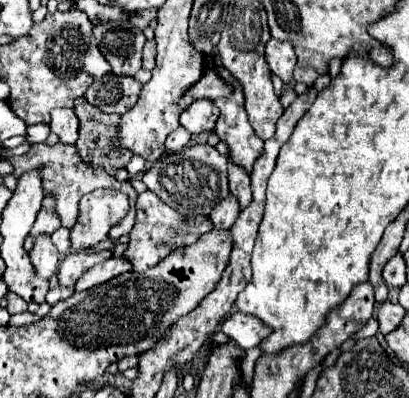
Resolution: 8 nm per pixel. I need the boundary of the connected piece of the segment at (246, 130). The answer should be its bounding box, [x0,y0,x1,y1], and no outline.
[215,62,263,174]

